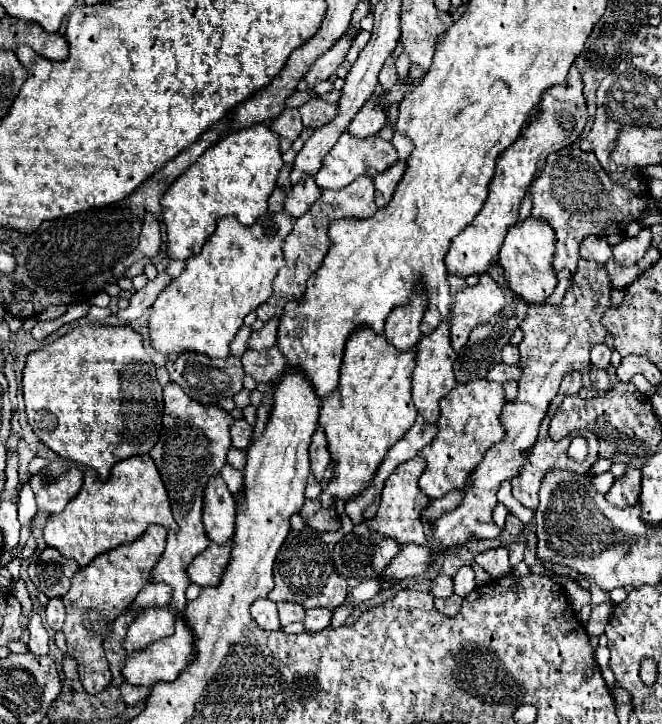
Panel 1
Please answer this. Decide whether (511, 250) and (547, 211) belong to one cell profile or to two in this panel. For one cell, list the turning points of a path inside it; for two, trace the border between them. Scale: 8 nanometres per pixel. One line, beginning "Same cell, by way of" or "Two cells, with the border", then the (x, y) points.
Two cells, with the border (530, 216), (550, 225), (553, 229), (553, 234), (555, 234), (555, 251), (551, 264), (553, 272), (556, 274), (557, 285), (552, 295)

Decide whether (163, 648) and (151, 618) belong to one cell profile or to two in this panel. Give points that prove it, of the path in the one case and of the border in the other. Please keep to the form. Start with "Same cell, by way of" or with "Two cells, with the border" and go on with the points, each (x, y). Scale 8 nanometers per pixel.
Two cells, with the border (127, 654), (138, 649), (145, 649), (148, 645), (158, 641), (158, 639), (172, 636), (179, 616)

